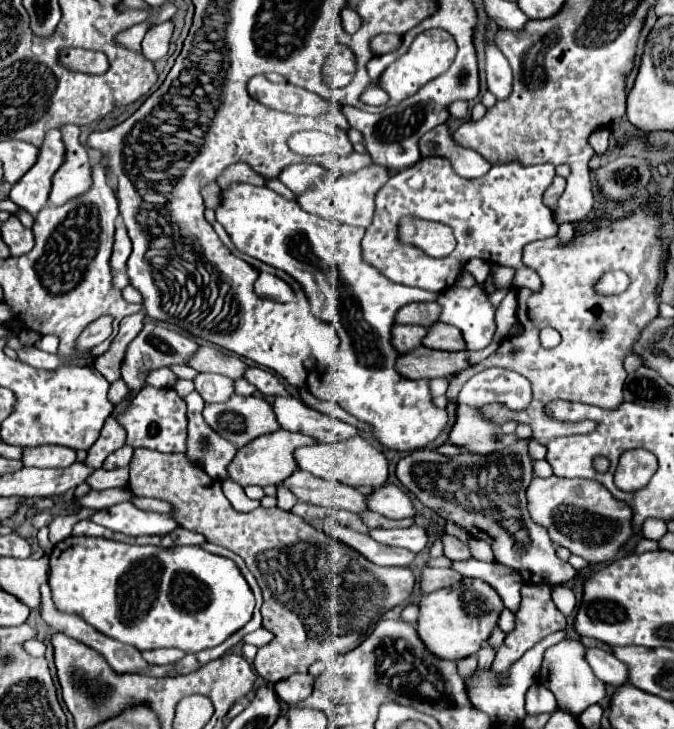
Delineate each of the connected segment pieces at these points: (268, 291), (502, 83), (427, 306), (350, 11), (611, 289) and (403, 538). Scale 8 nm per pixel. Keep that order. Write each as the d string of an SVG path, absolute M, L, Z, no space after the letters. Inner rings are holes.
M261 273L259 275L259 279L255 281L255 293L259 297L267 297L267 299L281 301L281 303L287 303L287 301L295 299L293 289L273 273Z
M487 43L485 57L487 57L487 63L485 63L487 87L497 97L497 101L503 101L509 97L509 91L513 85L511 67L509 67L507 59L503 57L503 53L493 43Z
M409 303L397 313L397 323L413 323L413 325L423 325L431 327L439 321L441 315L441 305L437 303Z
M345 7L341 17L343 17L343 27L347 33L355 33L361 27L361 17L353 7Z
M623 271L605 273L595 283L595 291L599 291L601 295L617 295L617 293L623 293L627 287L629 287L629 275Z
M413 525L409 529L371 529L369 535L383 545L403 547L413 553L419 553L427 545L427 533L419 525Z

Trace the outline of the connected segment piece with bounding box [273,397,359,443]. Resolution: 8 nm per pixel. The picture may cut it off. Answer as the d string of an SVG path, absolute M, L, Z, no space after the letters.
M277 397L273 403L273 409L283 429L311 435L319 443L335 443L335 441L345 441L349 437L359 435L357 427L337 417L309 409L305 403L301 403L295 397Z

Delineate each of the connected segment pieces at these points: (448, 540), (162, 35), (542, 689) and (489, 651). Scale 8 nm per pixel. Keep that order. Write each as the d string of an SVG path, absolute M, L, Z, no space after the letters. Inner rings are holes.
M443 535L443 545L445 545L445 557L449 557L451 561L465 561L465 559L471 559L471 553L469 553L467 543L459 541L457 537Z
M165 21L165 23L159 23L159 25L153 25L143 43L141 43L141 53L145 59L149 61L157 61L161 59L167 49L169 49L169 39L171 39L171 33L173 33L173 23L171 21Z
M533 683L527 691L525 697L525 709L527 713L541 713L541 711L553 711L553 707L557 707L555 695L541 683Z
M483 645L483 647L479 649L479 653L477 653L477 657L479 657L479 669L487 669L487 667L493 663L495 653L497 653L497 651L495 651L491 645Z

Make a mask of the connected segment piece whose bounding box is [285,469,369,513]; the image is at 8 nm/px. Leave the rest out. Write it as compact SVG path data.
M295 471L289 479L285 479L285 487L289 487L301 501L333 507L333 509L347 509L353 513L367 511L367 495L359 493L355 487L333 483L319 479L307 471Z

